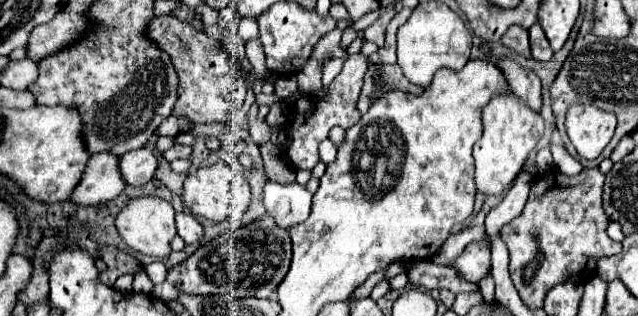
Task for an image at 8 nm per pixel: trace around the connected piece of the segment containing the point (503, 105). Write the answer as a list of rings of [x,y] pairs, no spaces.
[[[514,95],[494,97],[482,109],[482,121],[484,121],[484,135],[474,145],[474,161],[476,161],[474,183],[476,189],[484,195],[502,195],[522,173],[526,159],[534,153],[544,133],[544,123],[540,113],[534,113],[526,105],[518,103]]]

